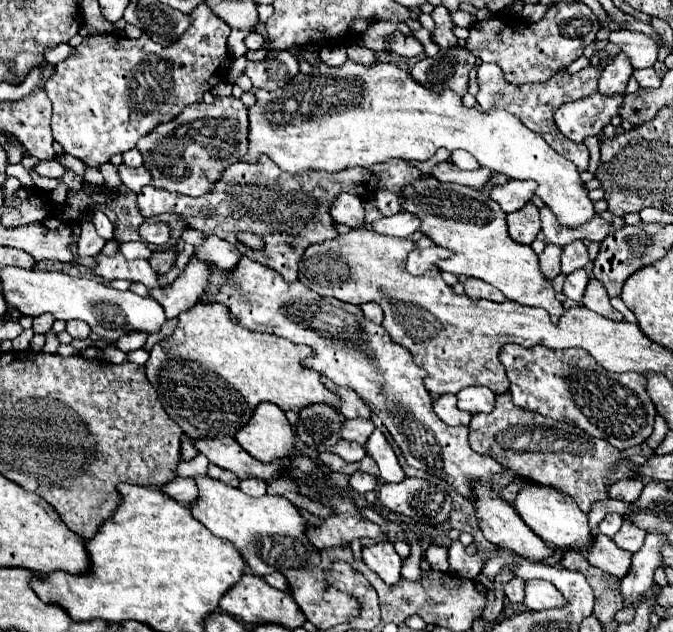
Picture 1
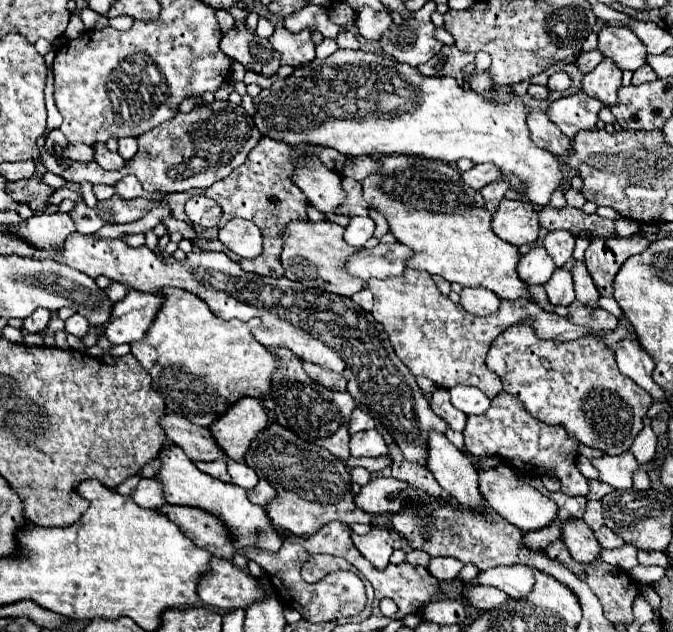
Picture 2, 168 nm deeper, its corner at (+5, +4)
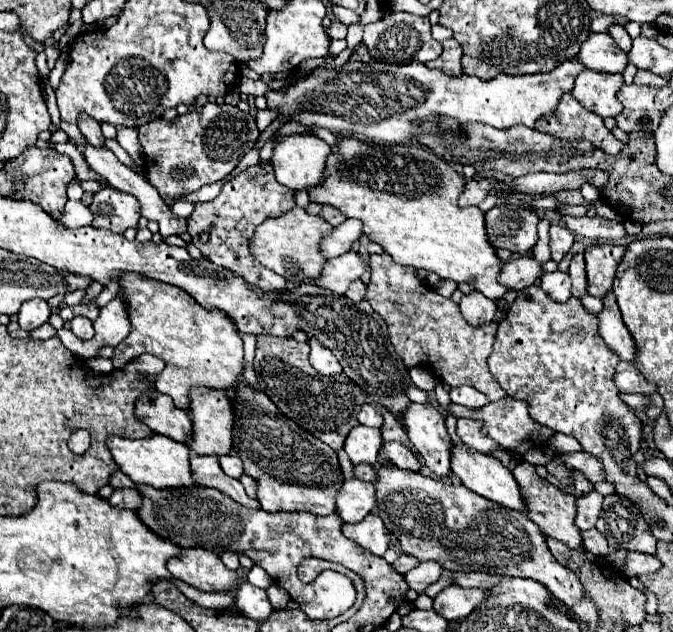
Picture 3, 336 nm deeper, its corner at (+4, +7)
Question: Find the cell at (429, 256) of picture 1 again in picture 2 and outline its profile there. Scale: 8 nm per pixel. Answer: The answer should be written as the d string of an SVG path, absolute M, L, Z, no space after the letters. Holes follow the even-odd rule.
M378 244L376 248L362 248L348 256L346 260L346 272L352 278L368 282L370 278L388 278L388 276L400 276L404 272L404 262L408 258L410 250L394 244Z

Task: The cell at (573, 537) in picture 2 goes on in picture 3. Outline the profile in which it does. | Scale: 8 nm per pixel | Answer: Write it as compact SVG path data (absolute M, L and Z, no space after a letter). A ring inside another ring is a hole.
M523 461L513 469L513 477L517 479L521 493L527 501L527 515L533 519L541 531L553 539L563 541L569 549L581 549L581 529L575 525L575 513L577 513L577 497L573 493L563 493L555 485L551 485L545 479L539 479L535 473L535 465Z

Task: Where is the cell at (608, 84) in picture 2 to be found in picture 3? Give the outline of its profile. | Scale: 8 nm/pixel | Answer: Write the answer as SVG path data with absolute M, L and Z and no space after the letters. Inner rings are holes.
M585 69L575 79L573 97L583 107L599 113L601 117L615 117L623 111L617 99L617 91L621 89L621 85L623 85L621 73L605 75L605 73Z

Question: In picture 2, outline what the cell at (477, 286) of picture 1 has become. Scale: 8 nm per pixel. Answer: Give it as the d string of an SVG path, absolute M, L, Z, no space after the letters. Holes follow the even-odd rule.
M464 288L460 294L460 304L474 316L490 316L500 306L500 300L484 288Z

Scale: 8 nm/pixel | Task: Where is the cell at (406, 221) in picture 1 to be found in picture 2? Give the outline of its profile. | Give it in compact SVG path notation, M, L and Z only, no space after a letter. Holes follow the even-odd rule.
M352 218L344 230L344 240L350 246L364 246L368 238L374 234L374 220L372 218Z

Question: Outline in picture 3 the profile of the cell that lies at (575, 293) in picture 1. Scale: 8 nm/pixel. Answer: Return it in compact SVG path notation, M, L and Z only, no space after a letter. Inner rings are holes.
M563 271L543 273L541 275L541 289L555 301L565 303L571 299L571 279Z

